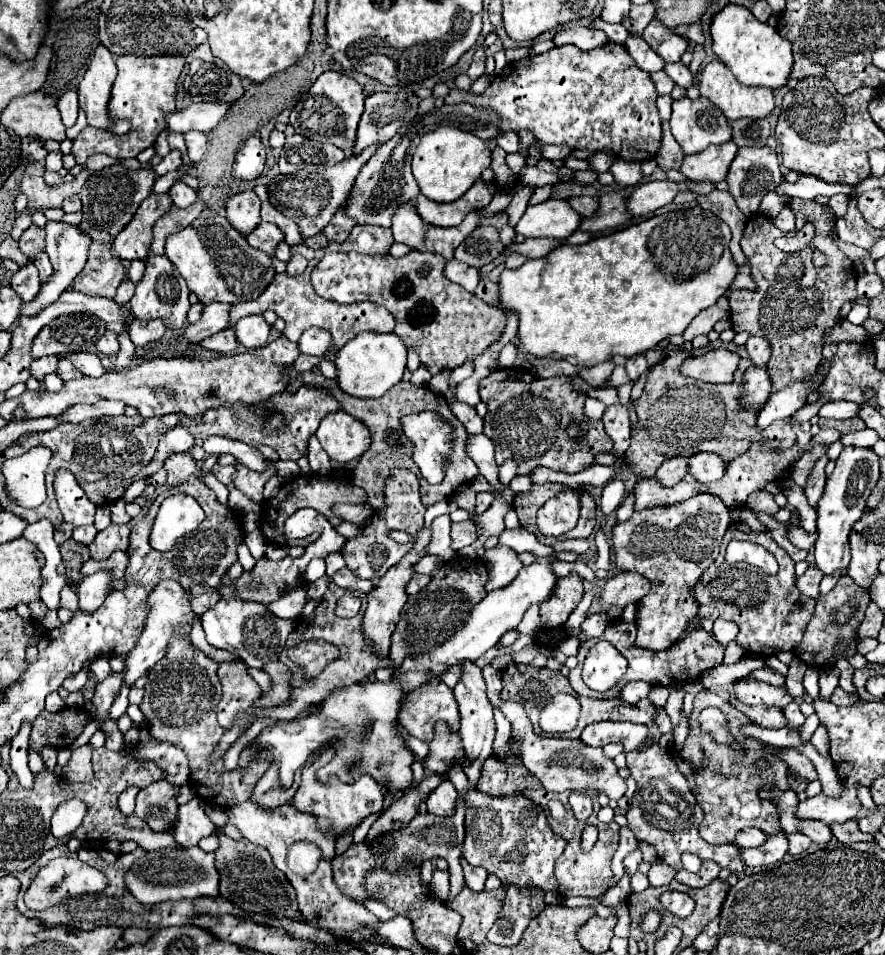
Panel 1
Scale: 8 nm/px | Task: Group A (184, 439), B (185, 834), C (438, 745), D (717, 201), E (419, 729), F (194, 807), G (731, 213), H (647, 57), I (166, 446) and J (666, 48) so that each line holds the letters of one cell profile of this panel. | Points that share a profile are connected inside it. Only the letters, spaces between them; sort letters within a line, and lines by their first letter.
A I
B F
C
D G
E
H
J

